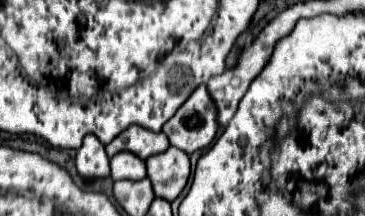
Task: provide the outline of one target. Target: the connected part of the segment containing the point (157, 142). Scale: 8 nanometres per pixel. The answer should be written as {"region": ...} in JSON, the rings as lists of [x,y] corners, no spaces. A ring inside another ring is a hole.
{"region":[[[129,126],[121,136],[117,136],[111,144],[105,146],[109,158],[125,150],[125,152],[139,156],[141,160],[147,160],[153,154],[161,154],[167,148],[169,148],[169,140],[163,132],[155,134],[141,126]]]}

